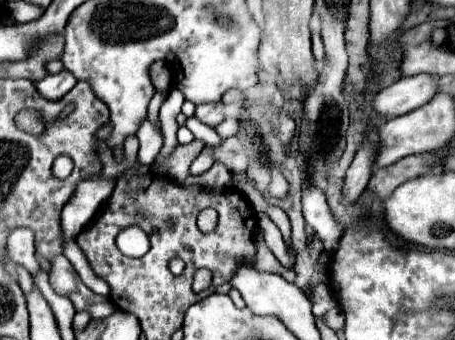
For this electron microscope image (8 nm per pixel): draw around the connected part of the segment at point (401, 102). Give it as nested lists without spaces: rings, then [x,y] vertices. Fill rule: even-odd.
[[[429,75],[403,77],[391,83],[389,87],[381,89],[373,97],[373,109],[385,117],[405,115],[421,107],[425,101],[433,99],[435,93],[437,93],[437,79]]]

